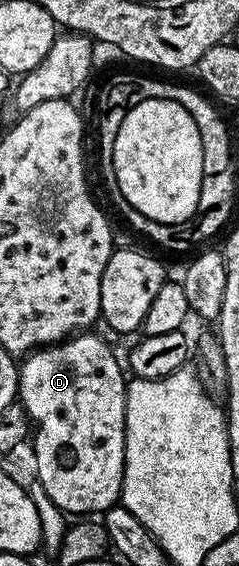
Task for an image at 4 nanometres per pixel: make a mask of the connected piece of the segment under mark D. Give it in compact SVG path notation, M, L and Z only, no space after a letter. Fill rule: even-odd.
M79 333L79 334L76 334L76 335L75 335L75 336L74 336L74 337L72 337L72 338L69 338L69 339L65 339L65 340L63 340L63 342L61 342L61 343L57 343L57 344L54 344L54 345L52 345L52 346L50 346L50 347L44 347L44 348L42 348L42 349L40 349L40 350L38 350L38 351L33 351L33 352L31 352L31 354L30 354L30 355L28 355L28 356L26 356L26 358L24 358L24 359L23 359L23 360L22 360L22 363L21 363L21 366L20 366L20 367L19 367L19 393L18 393L18 396L17 396L17 399L18 399L18 402L20 402L20 403L22 403L22 405L23 405L23 408L24 408L24 409L25 409L25 410L27 410L27 415L28 415L28 417L29 417L29 418L30 418L30 419L31 419L31 422L32 422L32 424L33 424L33 443L34 443L34 439L35 439L35 471L36 471L36 473L37 473L37 474L39 474L39 483L40 483L40 485L41 485L41 486L43 486L43 491L44 491L44 493L45 493L45 494L47 494L47 495L48 495L48 497L49 497L49 498L51 498L51 503L52 503L52 505L53 505L53 506L55 506L55 507L60 507L60 509L61 509L61 510L63 510L63 511L68 511L68 513L69 513L69 514L71 514L71 515L75 515L75 516L73 516L73 517L90 517L90 516L89 516L89 515L91 515L91 514L93 514L93 513L94 513L94 511L96 511L96 513L102 513L102 512L104 512L104 511L108 511L108 509L110 509L110 507L114 507L114 506L116 506L116 504L118 504L118 503L119 503L119 502L120 502L120 499L121 499L121 496L122 496L122 493L123 493L123 442L124 442L124 441L125 441L125 437L126 437L126 436L127 436L127 433L126 433L126 430L125 430L125 428L124 428L124 426L123 426L123 412L124 412L124 411L126 411L126 410L127 410L127 383L126 383L126 382L125 382L125 378L124 378L124 379L123 379L123 371L122 371L122 369L121 369L121 368L119 368L119 363L118 363L118 361L117 361L117 360L115 360L115 355L114 355L114 353L113 353L113 352L111 352L111 347L110 347L110 345L109 345L109 344L107 344L107 343L106 343L106 341L105 341L105 340L103 340L103 339L98 339L98 337L97 337L97 336L95 336L95 335L91 335L91 334L95 334L95 333ZM89 452L90 452L90 454L91 454L91 455L92 455L92 456L94 456L94 459L93 459L93 467L94 467L94 470L92 470L92 471L90 471L90 470L88 470L88 471L75 471L75 455L89 455Z

